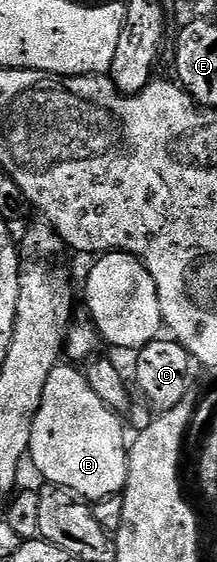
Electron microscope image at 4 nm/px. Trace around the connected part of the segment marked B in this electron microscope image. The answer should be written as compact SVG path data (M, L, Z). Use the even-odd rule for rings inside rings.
M59 363L48 374L48 386L44 386L44 398L32 426L28 456L34 459L45 483L67 488L87 502L97 502L125 489L130 465L127 429L124 424L122 429L119 413L88 386L85 375L69 366L74 367Z

